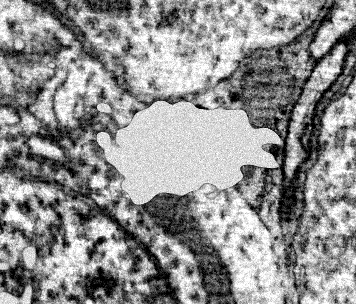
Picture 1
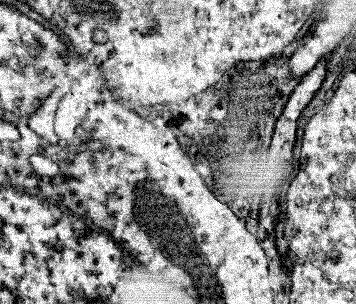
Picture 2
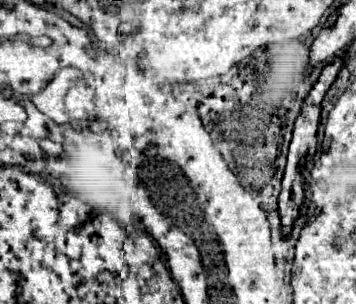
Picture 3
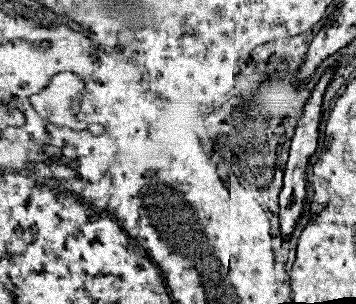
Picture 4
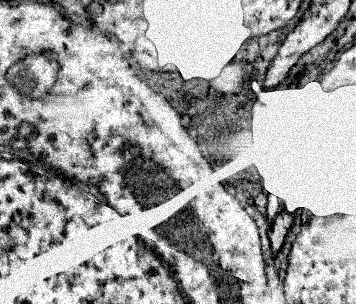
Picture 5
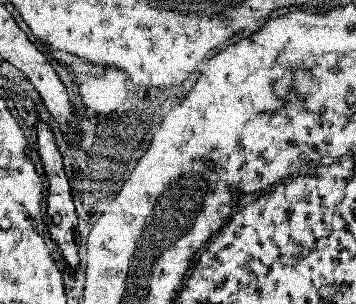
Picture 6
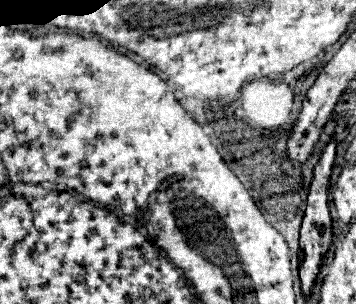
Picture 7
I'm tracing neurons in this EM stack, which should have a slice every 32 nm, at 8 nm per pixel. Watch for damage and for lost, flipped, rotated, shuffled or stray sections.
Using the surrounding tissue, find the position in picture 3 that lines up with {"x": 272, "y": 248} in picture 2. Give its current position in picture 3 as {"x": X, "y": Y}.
{"x": 276, "y": 214}

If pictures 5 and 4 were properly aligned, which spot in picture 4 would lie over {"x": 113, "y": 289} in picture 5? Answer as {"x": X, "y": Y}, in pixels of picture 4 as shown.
{"x": 101, "y": 285}

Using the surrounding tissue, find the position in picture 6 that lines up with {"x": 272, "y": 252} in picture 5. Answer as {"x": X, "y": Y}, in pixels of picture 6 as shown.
{"x": 75, "y": 258}

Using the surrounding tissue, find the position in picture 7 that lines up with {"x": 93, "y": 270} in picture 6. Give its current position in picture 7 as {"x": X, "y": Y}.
{"x": 286, "y": 281}

